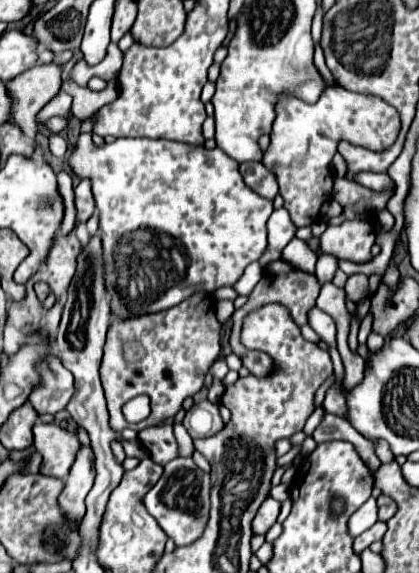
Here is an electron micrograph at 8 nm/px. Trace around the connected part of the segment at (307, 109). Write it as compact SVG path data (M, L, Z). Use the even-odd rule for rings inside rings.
M326 84L320 100L308 104L296 96L280 96L276 118L270 132L270 146L264 152L262 164L276 176L284 208L290 212L296 228L310 226L320 206L330 200L332 192L332 158L342 140L368 148L372 152L388 150L400 132L400 114L394 106L372 94L352 92L340 84Z

